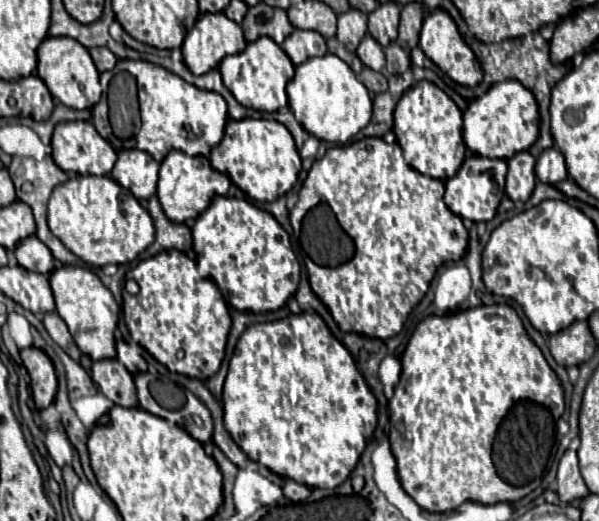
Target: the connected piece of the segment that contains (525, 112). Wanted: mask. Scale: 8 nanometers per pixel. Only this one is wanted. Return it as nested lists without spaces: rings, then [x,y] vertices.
[[[504,80],[494,86],[480,98],[476,98],[464,112],[462,136],[466,146],[480,156],[508,160],[520,150],[528,150],[538,138],[540,114],[534,94],[524,88],[518,80]]]

